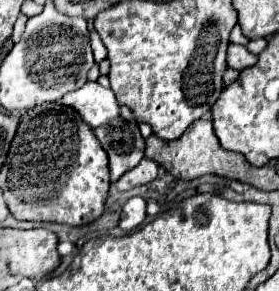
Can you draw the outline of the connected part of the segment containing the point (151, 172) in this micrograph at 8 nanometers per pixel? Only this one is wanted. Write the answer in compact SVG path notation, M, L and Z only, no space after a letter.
M143 158L133 170L125 172L123 178L119 182L115 182L115 186L119 190L131 190L135 186L141 186L141 184L149 184L157 178L159 174L159 164L155 160L149 160L149 158Z

